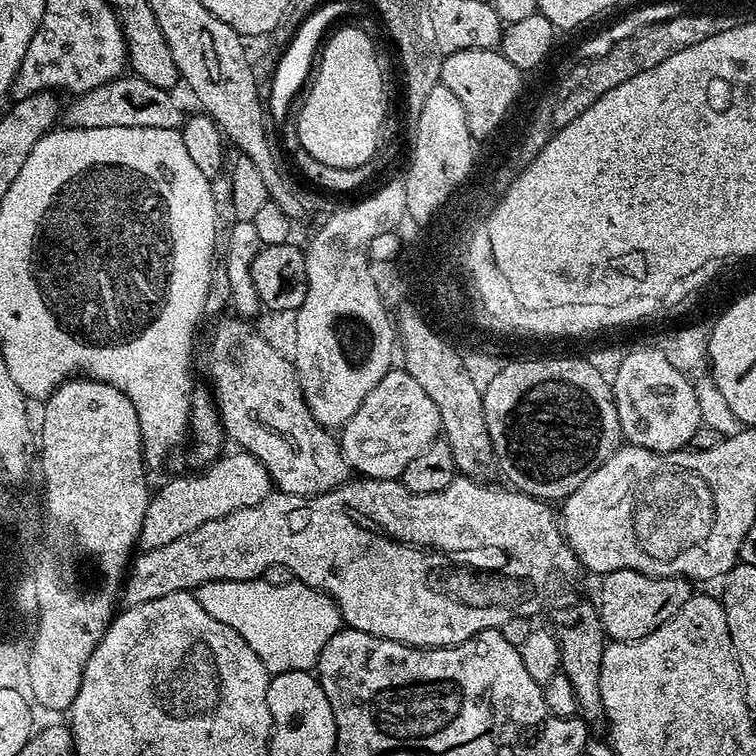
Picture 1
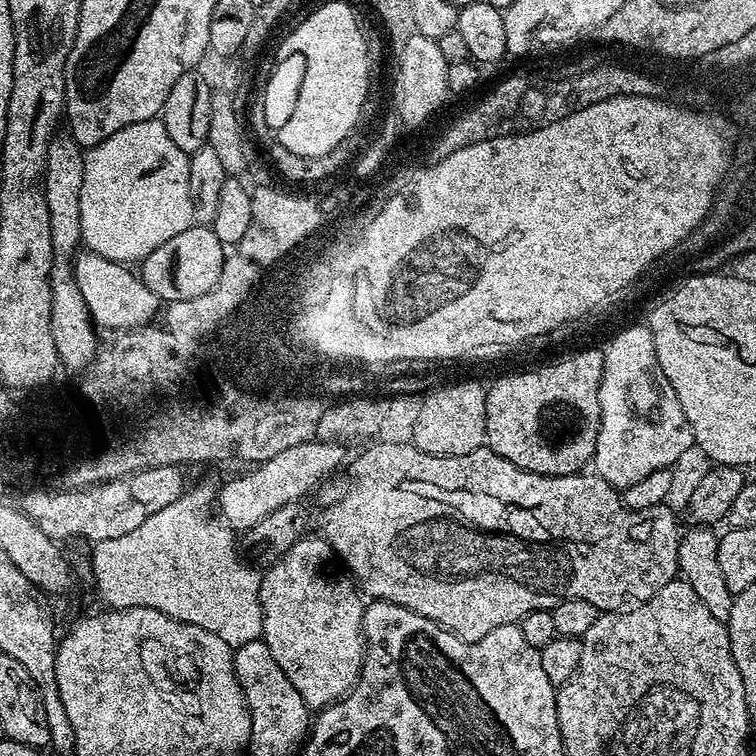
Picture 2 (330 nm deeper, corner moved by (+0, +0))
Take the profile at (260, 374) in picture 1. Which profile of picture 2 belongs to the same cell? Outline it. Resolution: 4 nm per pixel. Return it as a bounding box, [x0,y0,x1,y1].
[72,250,162,331]

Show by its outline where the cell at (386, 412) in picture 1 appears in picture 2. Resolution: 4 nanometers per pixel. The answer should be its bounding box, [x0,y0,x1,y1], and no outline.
[218,441,344,530]

